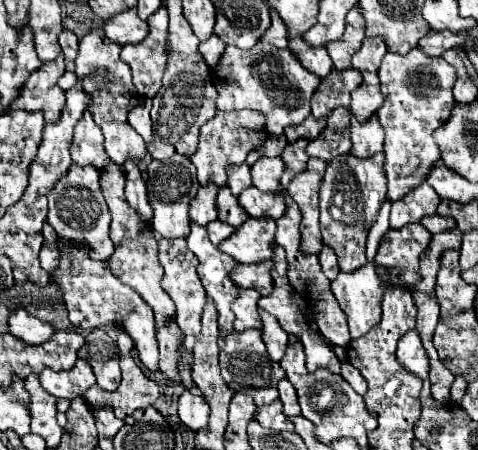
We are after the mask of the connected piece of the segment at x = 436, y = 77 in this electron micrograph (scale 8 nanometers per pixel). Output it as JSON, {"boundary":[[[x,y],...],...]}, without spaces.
{"boundary":[[[412,49],[408,55],[386,53],[380,67],[380,87],[384,103],[378,109],[380,125],[386,133],[384,139],[384,171],[388,177],[388,197],[392,201],[402,199],[408,191],[426,181],[426,173],[440,161],[440,149],[432,139],[432,131],[440,127],[454,107],[452,85],[456,71],[444,59],[430,59],[420,49]]]}

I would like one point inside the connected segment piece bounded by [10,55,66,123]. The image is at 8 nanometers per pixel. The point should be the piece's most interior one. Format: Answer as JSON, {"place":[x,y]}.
{"place":[42,92]}

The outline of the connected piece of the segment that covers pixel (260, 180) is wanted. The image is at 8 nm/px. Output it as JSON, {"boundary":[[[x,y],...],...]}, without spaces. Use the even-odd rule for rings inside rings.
{"boundary":[[[260,157],[252,165],[252,185],[260,191],[276,191],[286,165],[280,157]]]}

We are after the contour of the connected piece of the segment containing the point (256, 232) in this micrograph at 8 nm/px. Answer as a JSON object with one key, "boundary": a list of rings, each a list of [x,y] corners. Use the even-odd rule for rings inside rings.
{"boundary":[[[246,219],[218,249],[234,257],[238,263],[258,263],[274,257],[274,219]]]}

